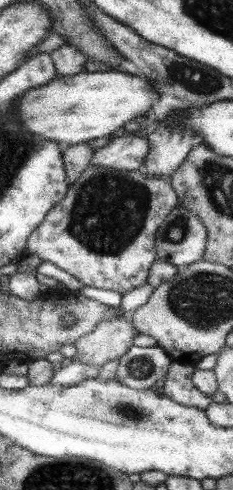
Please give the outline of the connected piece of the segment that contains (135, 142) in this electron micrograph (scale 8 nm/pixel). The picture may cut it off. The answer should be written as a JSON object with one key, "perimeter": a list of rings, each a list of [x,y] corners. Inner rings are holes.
{"perimeter":[[[125,134],[114,137],[105,146],[93,150],[88,165],[137,171],[141,169],[141,164],[144,164],[148,151],[149,143],[145,138]]]}

